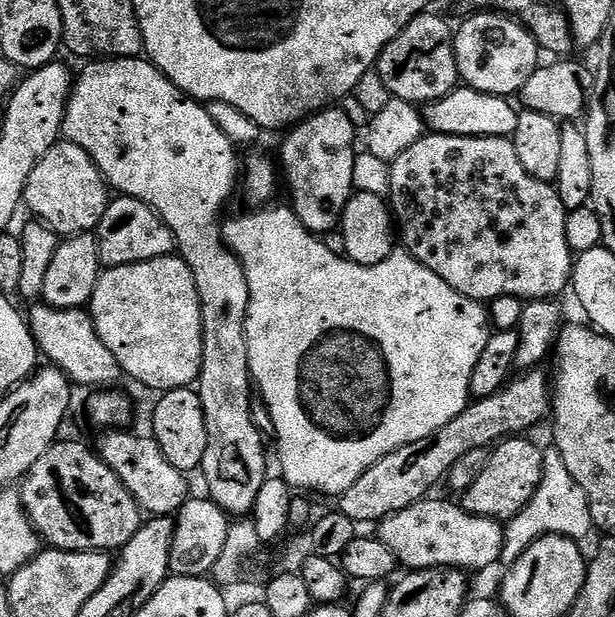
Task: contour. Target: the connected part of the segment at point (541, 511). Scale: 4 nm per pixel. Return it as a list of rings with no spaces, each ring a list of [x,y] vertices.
[[[550,446],[543,451],[544,474],[540,478],[540,486],[536,494],[532,494],[532,502],[524,506],[518,516],[513,516],[504,528],[504,546],[502,547],[501,563],[509,566],[515,564],[536,542],[545,536],[567,536],[570,540],[585,541],[585,536],[592,532],[594,523],[590,513],[590,503],[576,478],[568,466],[564,466],[564,458],[560,458],[558,449]]]

